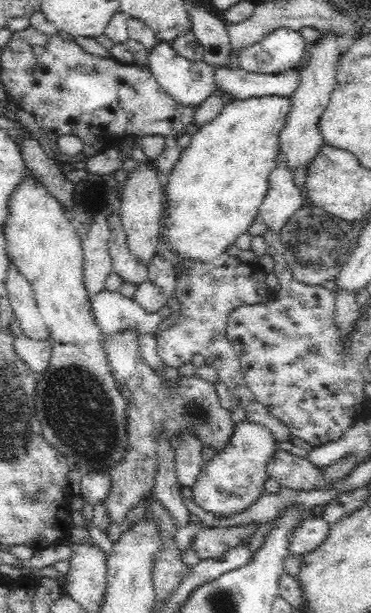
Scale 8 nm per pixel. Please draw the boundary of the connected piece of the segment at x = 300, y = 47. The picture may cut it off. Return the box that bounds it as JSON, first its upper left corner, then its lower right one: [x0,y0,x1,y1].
[238,27,307,75]

